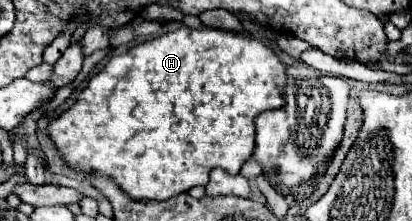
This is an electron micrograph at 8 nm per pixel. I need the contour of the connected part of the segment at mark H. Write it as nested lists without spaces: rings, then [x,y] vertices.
[[[179,27],[175,31],[161,35],[161,37],[139,43],[121,55],[111,57],[111,61],[105,65],[105,69],[99,71],[89,81],[89,85],[81,91],[77,103],[49,123],[49,135],[55,141],[63,159],[67,161],[67,165],[71,165],[79,171],[85,171],[85,173],[105,173],[105,175],[113,177],[119,183],[119,187],[137,201],[139,199],[163,201],[163,199],[169,199],[173,195],[179,195],[183,191],[189,191],[195,185],[207,185],[209,173],[215,167],[225,169],[229,175],[239,173],[241,165],[251,157],[253,147],[255,147],[255,117],[263,111],[281,109],[285,105],[285,95],[283,95],[285,85],[287,85],[285,83],[285,79],[287,79],[285,69],[287,69],[287,65],[279,59],[279,55],[271,47],[263,45],[259,39],[255,39],[249,33],[209,29],[209,27],[205,27],[205,29],[183,29],[183,27]]]

